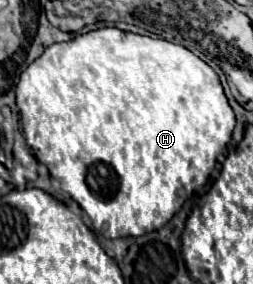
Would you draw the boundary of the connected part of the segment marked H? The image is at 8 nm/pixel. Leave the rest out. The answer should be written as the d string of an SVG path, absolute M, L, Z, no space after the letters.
M116 27L88 31L66 43L50 45L20 75L20 81L16 85L16 105L20 109L20 121L22 121L22 131L24 131L26 143L32 147L36 159L48 167L50 175L60 183L60 187L66 193L70 193L70 197L88 213L94 229L108 239L118 239L118 237L128 237L128 235L138 237L148 231L156 231L164 223L168 223L172 219L172 215L184 205L184 201L198 187L206 185L206 181L218 161L226 159L228 141L232 137L234 123L236 123L234 111L224 95L220 79L208 63L204 63L200 57L196 57L192 51L188 51L182 45L174 45L174 43L170 43L166 39L158 39L158 37L146 37L146 35L122 31Z

